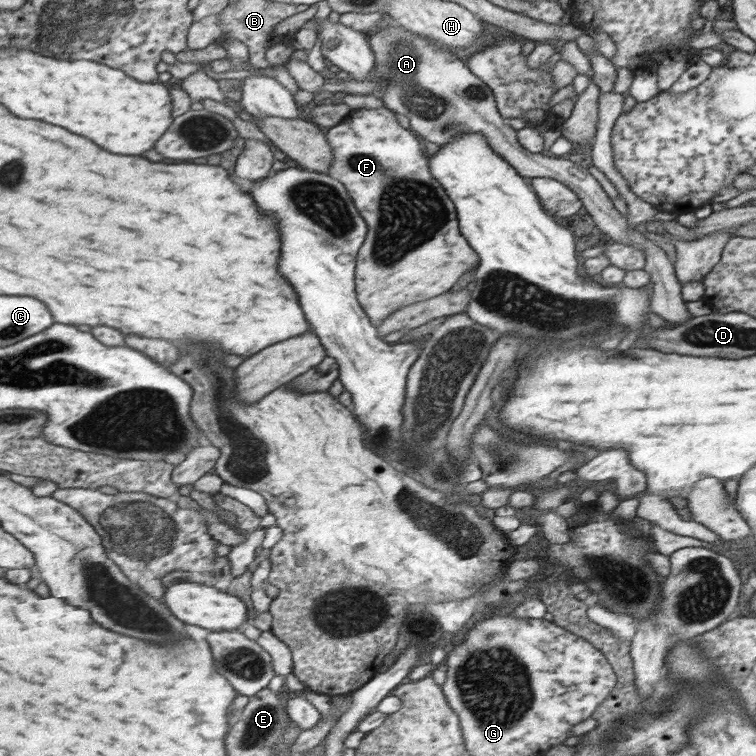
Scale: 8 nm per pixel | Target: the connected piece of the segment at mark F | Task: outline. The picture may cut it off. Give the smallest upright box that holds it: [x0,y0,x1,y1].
[326,106,480,327]

